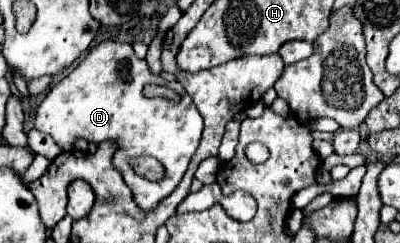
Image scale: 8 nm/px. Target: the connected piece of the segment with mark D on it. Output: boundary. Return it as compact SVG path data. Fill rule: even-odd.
M110 39L102 41L80 61L72 73L68 73L48 91L36 111L34 127L50 135L64 151L70 151L78 137L84 137L92 143L116 139L120 149L114 155L114 167L118 167L118 171L124 175L136 205L142 211L152 211L176 189L182 175L186 173L186 167L200 143L202 117L180 83L170 85L182 97L180 103L168 99L146 99L142 95L146 83L160 85L164 79L150 73L146 61L134 55L132 45ZM142 155L158 159L168 173L168 181L152 183L146 177L136 175L130 167L130 159Z

